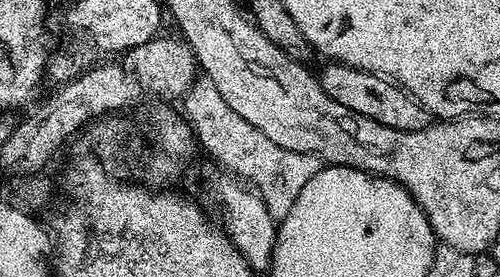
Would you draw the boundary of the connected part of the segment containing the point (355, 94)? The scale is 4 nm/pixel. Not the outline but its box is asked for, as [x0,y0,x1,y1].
[318,62,433,132]

